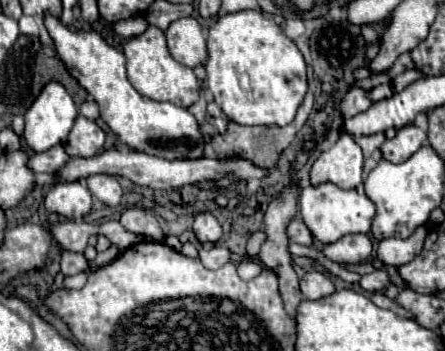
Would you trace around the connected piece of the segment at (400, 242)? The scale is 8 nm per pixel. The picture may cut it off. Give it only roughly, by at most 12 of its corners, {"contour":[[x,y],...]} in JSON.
{"contour":[[421,225],[407,239],[383,239],[377,259],[399,267],[419,255],[427,237]]}

